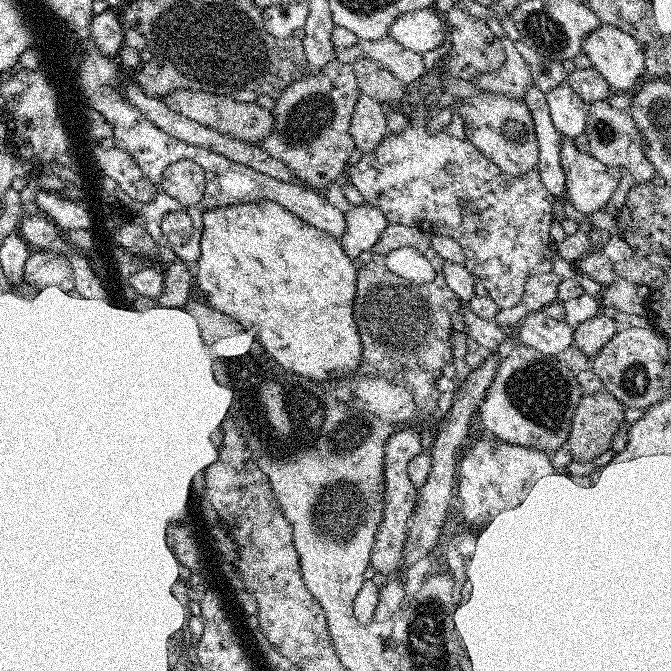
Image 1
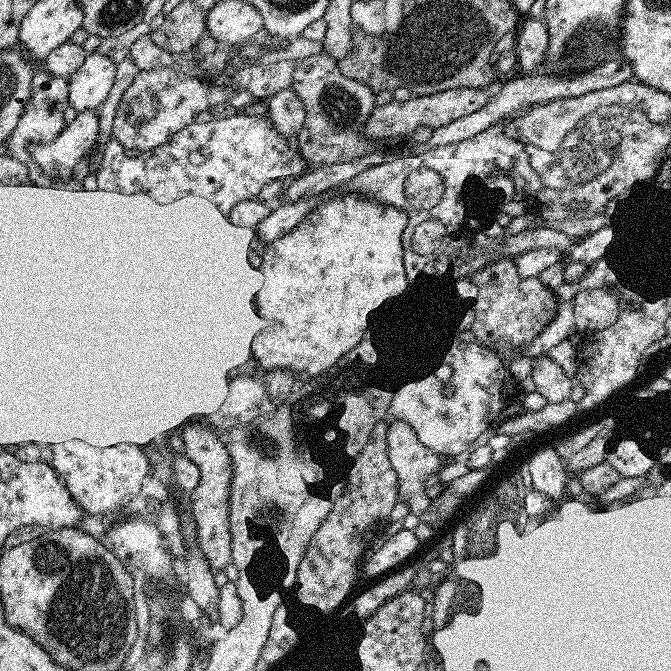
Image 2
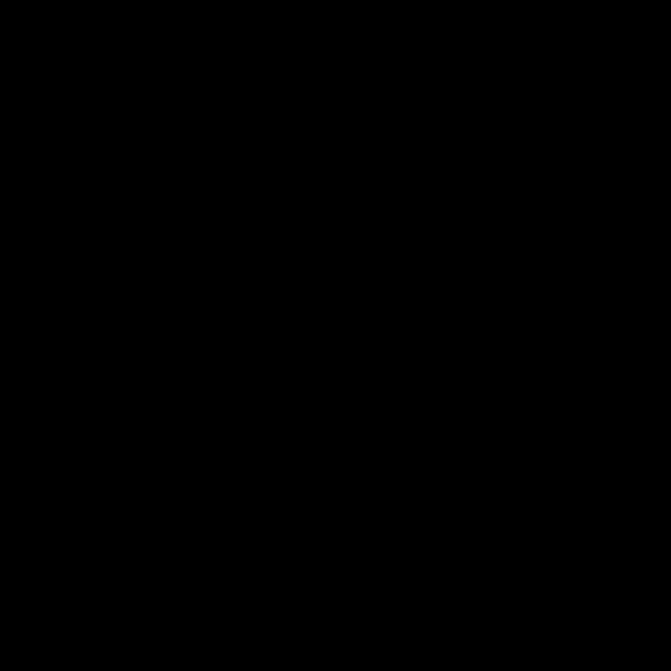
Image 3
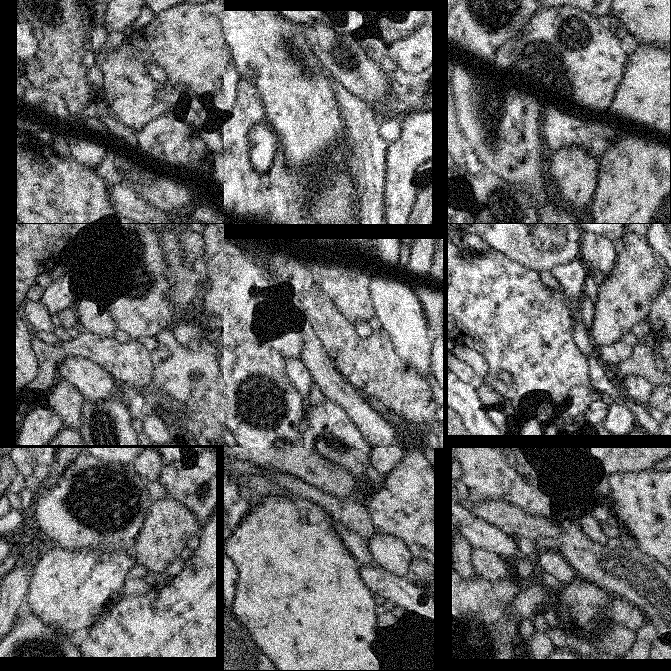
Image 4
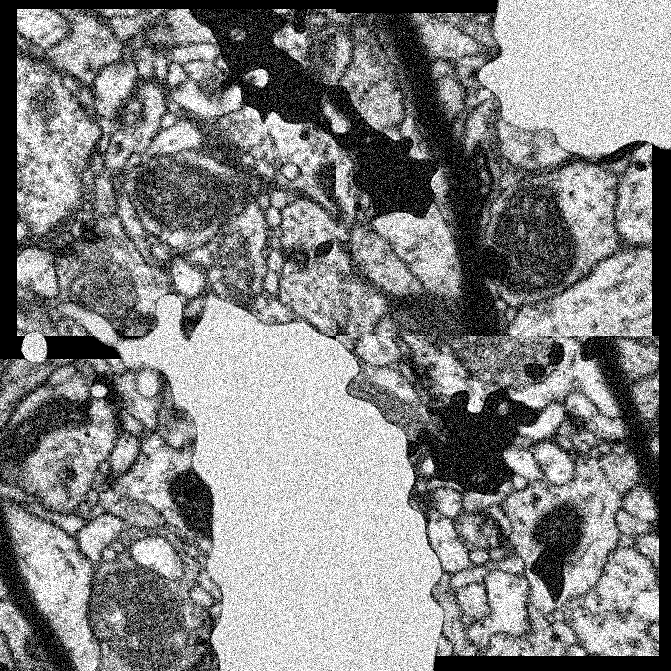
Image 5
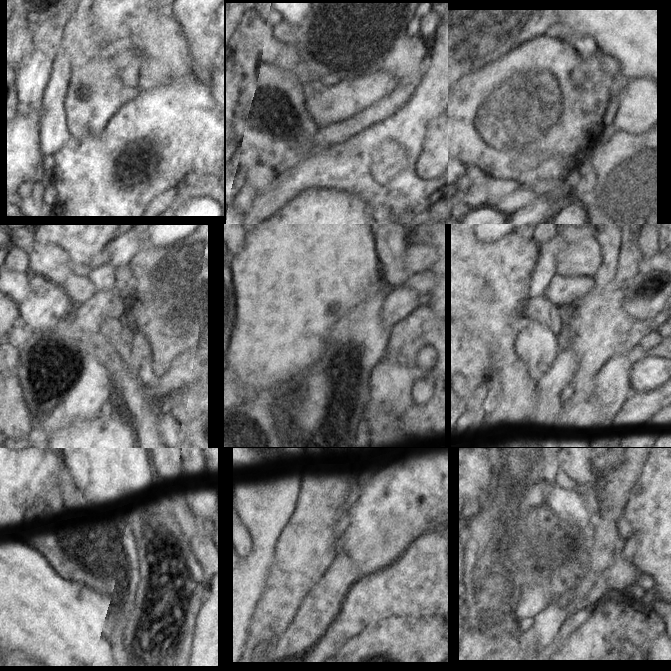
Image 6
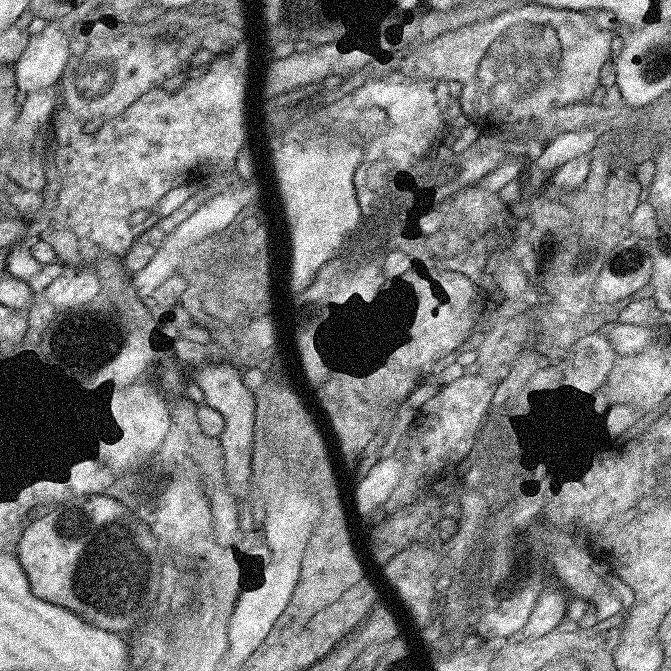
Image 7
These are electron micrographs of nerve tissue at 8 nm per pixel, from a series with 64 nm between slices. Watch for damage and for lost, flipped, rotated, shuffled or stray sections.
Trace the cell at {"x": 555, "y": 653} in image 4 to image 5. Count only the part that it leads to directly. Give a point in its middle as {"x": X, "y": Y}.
{"x": 507, "y": 594}

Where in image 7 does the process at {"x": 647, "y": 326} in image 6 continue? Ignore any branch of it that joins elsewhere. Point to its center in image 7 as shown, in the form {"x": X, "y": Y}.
{"x": 573, "y": 256}

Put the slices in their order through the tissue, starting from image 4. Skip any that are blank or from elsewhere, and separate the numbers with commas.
4, 7, 2, 1, 6, 5

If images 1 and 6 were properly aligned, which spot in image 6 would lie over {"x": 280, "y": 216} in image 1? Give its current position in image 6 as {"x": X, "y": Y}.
{"x": 299, "y": 201}

